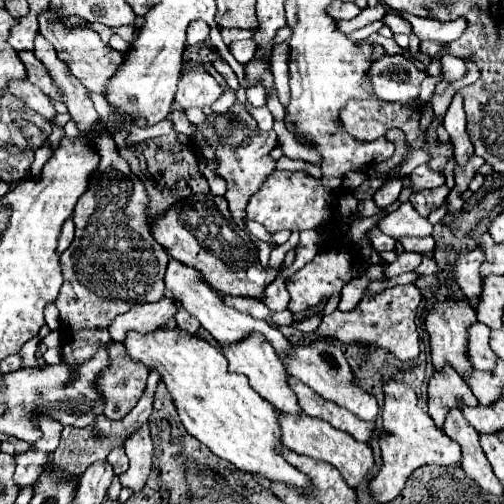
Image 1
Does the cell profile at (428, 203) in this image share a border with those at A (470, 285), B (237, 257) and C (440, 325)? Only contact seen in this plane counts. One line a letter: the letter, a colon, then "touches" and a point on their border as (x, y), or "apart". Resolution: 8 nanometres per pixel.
A: apart
B: apart
C: apart

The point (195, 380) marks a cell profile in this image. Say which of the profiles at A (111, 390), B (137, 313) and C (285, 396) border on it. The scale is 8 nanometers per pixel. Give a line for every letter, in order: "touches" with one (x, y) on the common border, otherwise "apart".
A: touches (138, 362)
B: touches (141, 331)
C: touches (247, 381)

